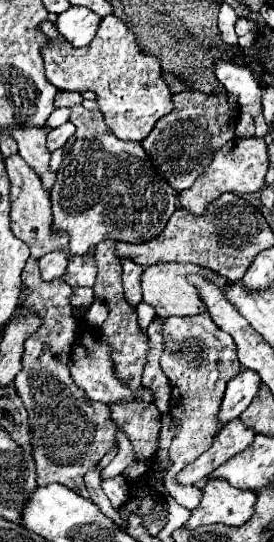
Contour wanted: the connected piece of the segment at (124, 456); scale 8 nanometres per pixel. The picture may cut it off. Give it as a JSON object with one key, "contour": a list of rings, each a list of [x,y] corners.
{"contour":[[[115,425],[117,427],[117,443],[119,443],[119,453],[115,455],[115,459],[101,471],[101,477],[103,479],[107,479],[107,477],[117,477],[117,475],[121,475],[133,461],[135,461],[135,453],[133,453],[133,447],[131,447],[131,443],[129,443],[129,439],[127,439],[127,435],[123,433],[123,429],[119,429],[119,425]]]}

